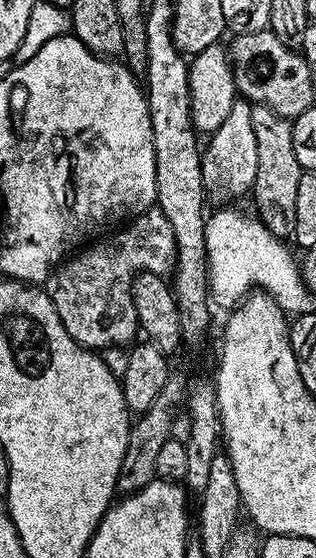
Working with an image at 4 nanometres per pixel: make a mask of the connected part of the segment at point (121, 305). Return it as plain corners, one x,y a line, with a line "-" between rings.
159,207
147,209
139,217
131,218
123,228
116,232
120,231
121,233
116,233
113,237
106,238
105,241
97,240
92,243
97,243
97,245
89,244
81,248
75,255
57,264
46,282
47,295
58,311
58,319
62,319
62,327
66,327
68,334
79,345
84,345
93,351
124,347
137,340
138,326
132,298
132,284
137,273
168,275
173,272
176,263
174,231
170,231
170,223
167,222
166,215
162,215

